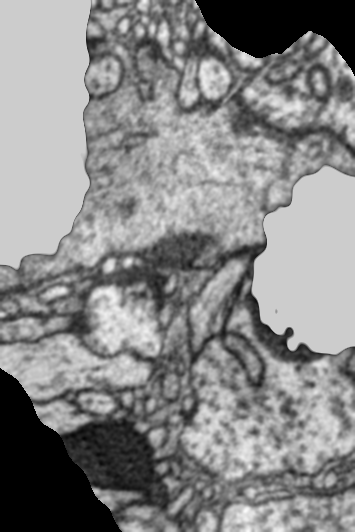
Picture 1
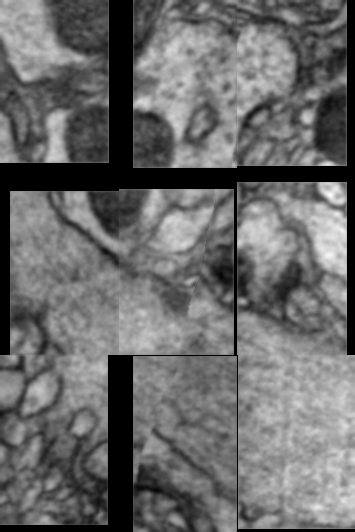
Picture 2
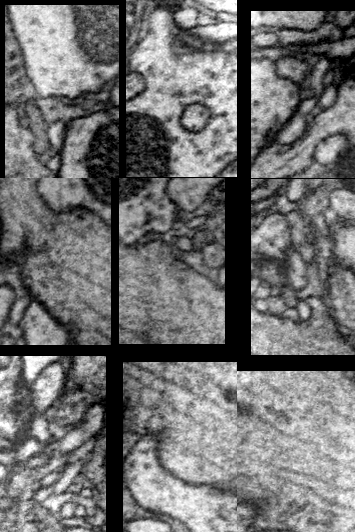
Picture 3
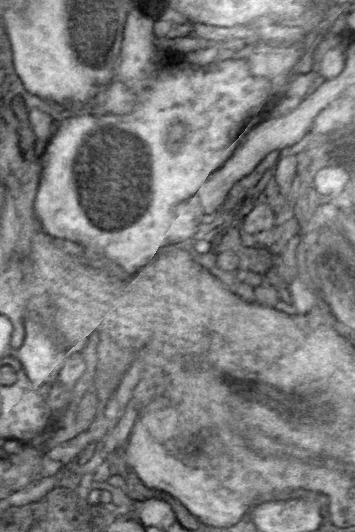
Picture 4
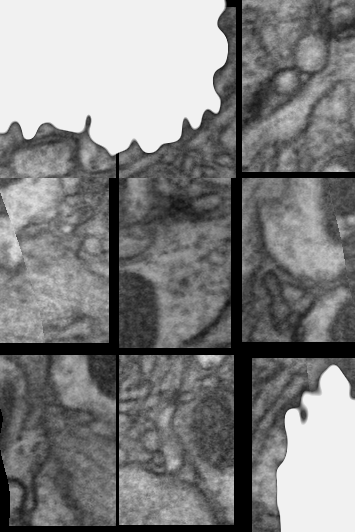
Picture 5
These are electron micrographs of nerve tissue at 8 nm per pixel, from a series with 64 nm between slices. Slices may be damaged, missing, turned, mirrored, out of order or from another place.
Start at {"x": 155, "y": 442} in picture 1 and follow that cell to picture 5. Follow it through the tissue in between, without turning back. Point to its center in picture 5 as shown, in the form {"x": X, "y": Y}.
{"x": 336, "y": 105}

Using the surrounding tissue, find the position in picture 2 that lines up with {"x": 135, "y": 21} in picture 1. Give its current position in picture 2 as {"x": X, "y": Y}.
{"x": 48, "y": 493}

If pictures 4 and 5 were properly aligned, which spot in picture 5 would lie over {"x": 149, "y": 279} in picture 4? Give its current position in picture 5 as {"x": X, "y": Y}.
{"x": 15, "y": 291}

